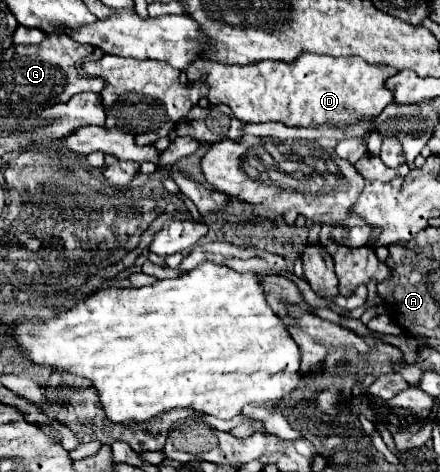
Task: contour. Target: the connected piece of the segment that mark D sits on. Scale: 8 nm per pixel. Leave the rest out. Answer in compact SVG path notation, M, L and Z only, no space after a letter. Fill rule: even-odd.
M303 52L293 62L263 60L247 66L197 60L193 72L187 70L187 74L195 78L205 76L209 100L227 104L241 122L283 122L287 126L313 126L323 122L353 124L363 116L379 116L383 108L393 102L393 92L389 92L385 80L395 72L395 68L381 64L365 64L361 56L333 58L309 52Z

